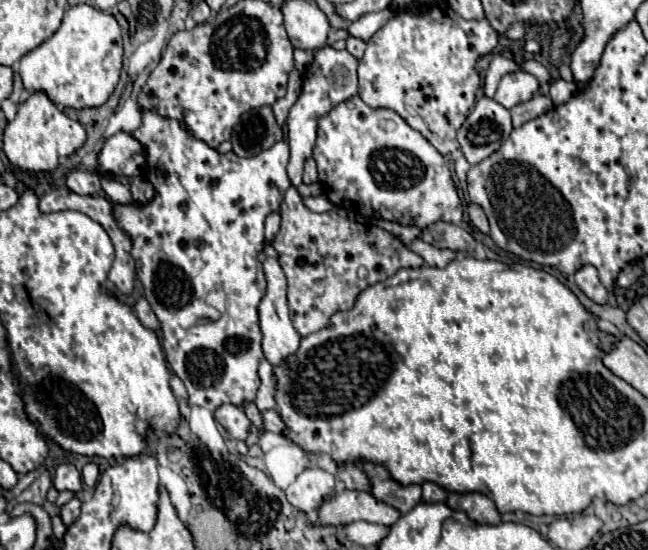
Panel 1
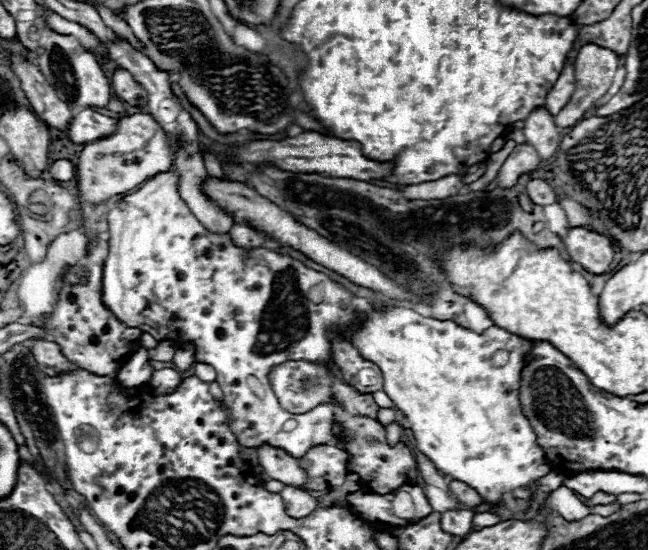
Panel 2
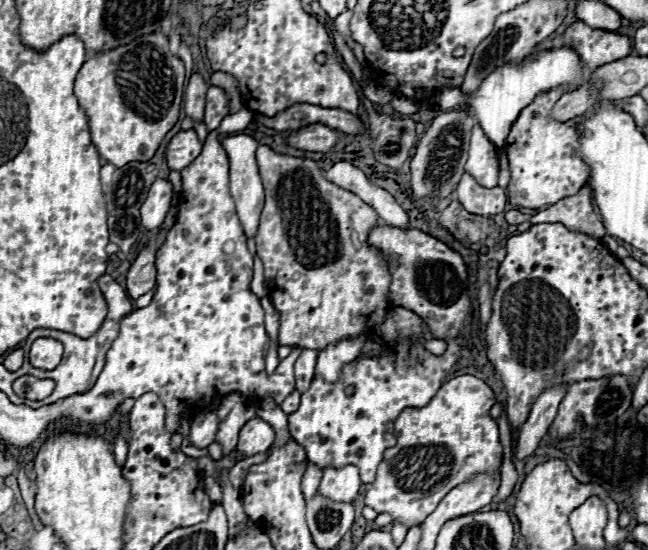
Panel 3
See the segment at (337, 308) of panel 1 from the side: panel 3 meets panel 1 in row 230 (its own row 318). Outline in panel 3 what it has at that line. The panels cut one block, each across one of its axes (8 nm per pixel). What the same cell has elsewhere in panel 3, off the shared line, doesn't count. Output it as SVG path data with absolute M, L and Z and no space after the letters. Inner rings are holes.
M258 146L256 158L266 192L264 210L260 214L260 226L256 232L256 248L264 262L264 276L266 286L270 288L272 304L280 316L280 346L324 350L326 346L338 344L344 338L358 338L360 334L368 332L372 324L378 324L378 318L384 322L386 314L394 308L388 298L392 274L384 254L368 244L368 234L380 220L374 208L364 204L356 194L328 182L312 160L280 156L268 146Z

